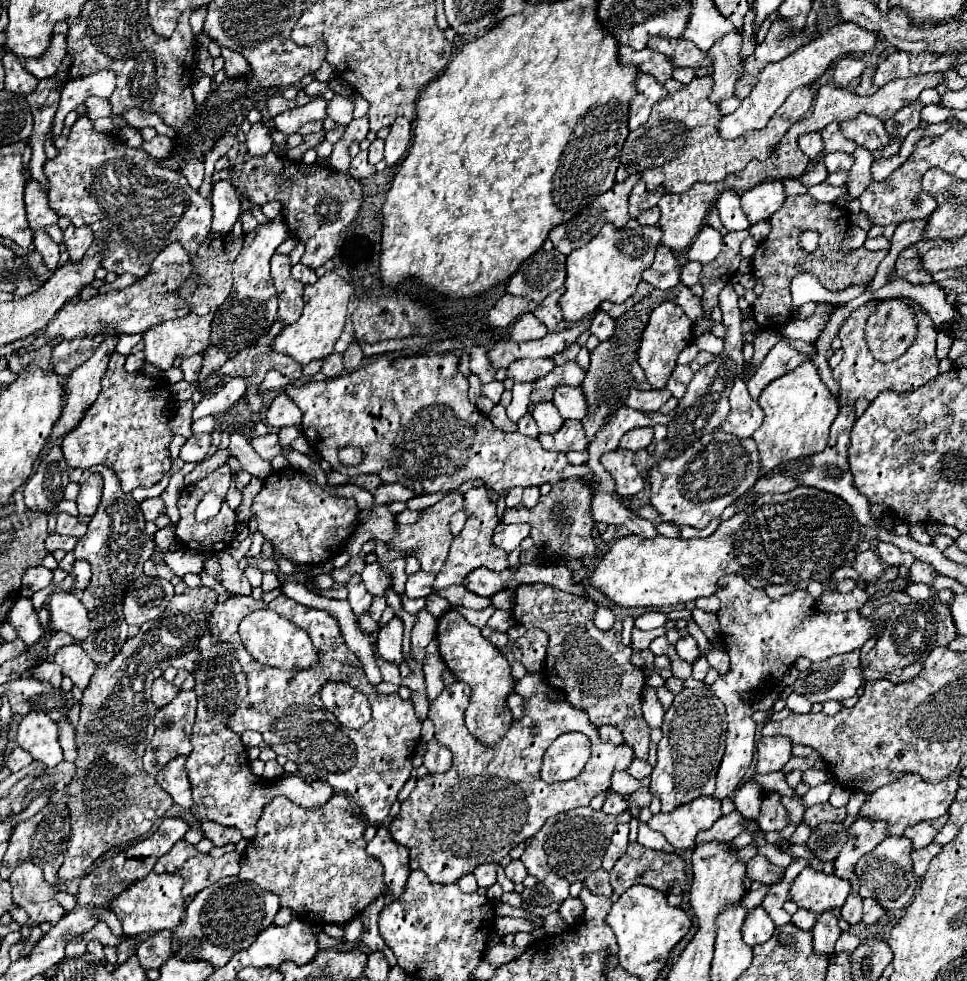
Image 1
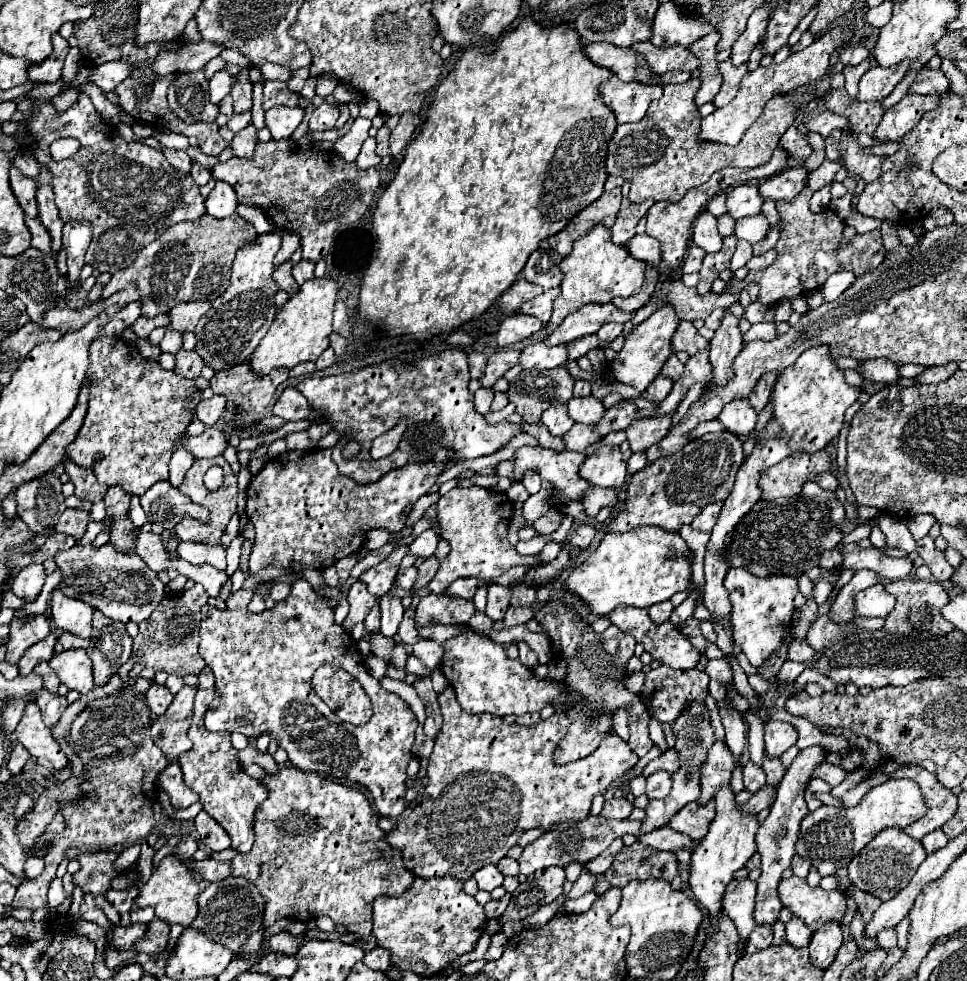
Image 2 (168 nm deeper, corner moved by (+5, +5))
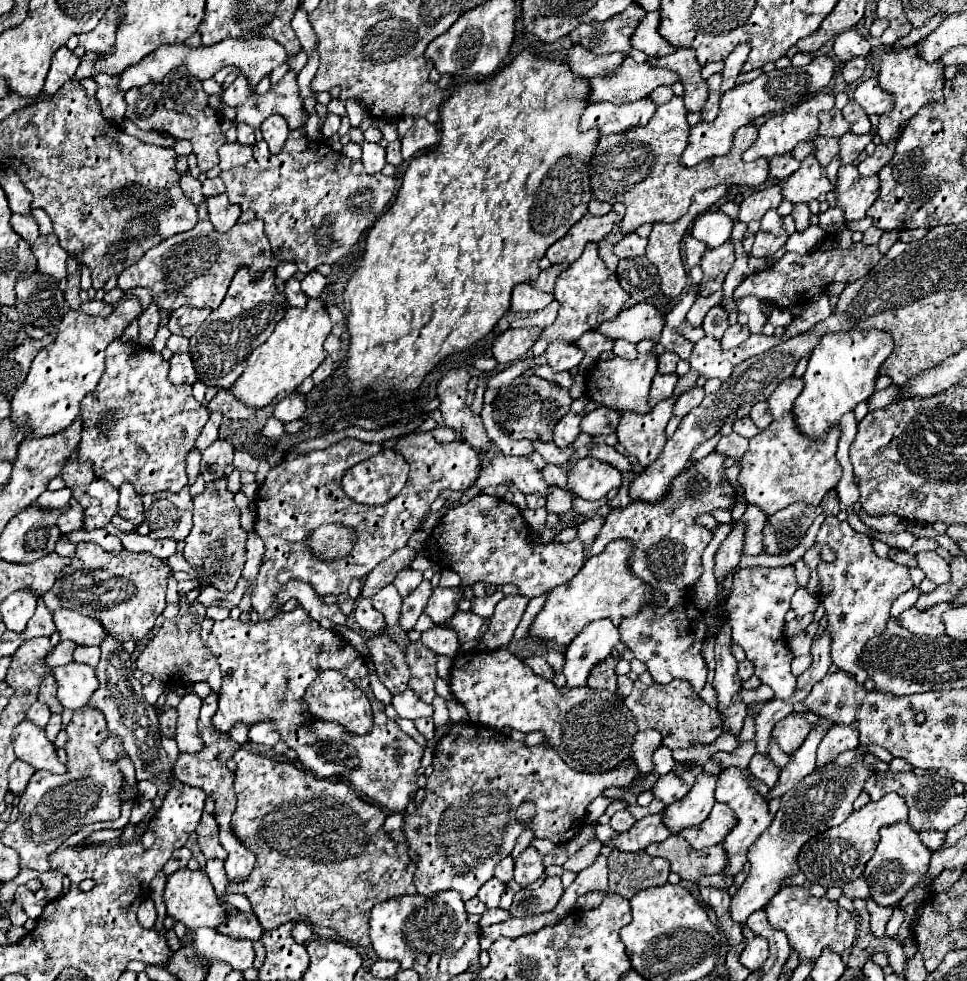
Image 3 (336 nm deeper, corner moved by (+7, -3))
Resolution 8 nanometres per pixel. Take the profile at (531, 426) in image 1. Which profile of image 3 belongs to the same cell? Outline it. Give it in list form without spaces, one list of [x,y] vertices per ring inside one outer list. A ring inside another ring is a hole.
[[[520,375],[510,385],[502,387],[496,395],[494,421],[508,431],[512,439],[530,439],[530,441],[552,441],[554,425],[570,411],[572,397],[560,385],[546,381],[536,375]]]

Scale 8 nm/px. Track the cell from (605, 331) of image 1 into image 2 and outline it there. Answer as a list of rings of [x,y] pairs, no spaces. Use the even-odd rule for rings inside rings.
[[[606,323],[604,327],[600,327],[598,331],[598,339],[604,341],[604,343],[612,343],[614,339],[618,339],[624,331],[624,325],[618,325],[618,323]]]

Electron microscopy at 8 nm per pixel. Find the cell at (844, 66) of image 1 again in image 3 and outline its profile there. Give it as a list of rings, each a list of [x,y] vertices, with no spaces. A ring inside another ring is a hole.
[[[846,31],[840,33],[834,41],[834,53],[842,61],[850,61],[854,57],[866,57],[870,53],[872,45],[866,37],[862,37],[858,31]]]

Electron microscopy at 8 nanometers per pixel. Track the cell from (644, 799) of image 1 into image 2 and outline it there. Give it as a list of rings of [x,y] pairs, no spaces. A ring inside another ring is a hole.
[[[656,771],[652,775],[646,777],[648,785],[646,785],[646,795],[650,799],[660,799],[666,797],[668,791],[672,789],[672,775],[668,771]]]

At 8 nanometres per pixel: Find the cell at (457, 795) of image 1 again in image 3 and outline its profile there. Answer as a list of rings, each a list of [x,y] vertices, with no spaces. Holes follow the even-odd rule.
[[[452,723],[448,733],[438,739],[434,749],[434,771],[426,783],[426,797],[420,809],[410,817],[404,817],[404,833],[408,841],[410,859],[414,859],[416,873],[414,883],[420,895],[432,895],[444,889],[454,889],[464,901],[472,899],[478,889],[492,877],[494,865],[506,859],[524,829],[532,829],[538,839],[548,839],[554,845],[562,845],[576,837],[586,825],[586,807],[610,787],[626,787],[638,775],[634,759],[624,759],[618,767],[604,773],[580,773],[568,769],[554,747],[540,743],[528,747],[512,741],[508,735],[490,727],[474,723]],[[524,801],[536,805],[536,815],[526,825],[520,825],[516,811]]]

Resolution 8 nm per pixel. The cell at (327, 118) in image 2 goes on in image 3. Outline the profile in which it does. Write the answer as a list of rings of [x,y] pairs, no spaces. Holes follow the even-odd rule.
[[[328,113],[328,115],[324,117],[322,135],[324,135],[326,139],[330,139],[330,137],[334,137],[334,133],[338,131],[338,127],[340,127],[340,115],[332,115],[332,113]]]

